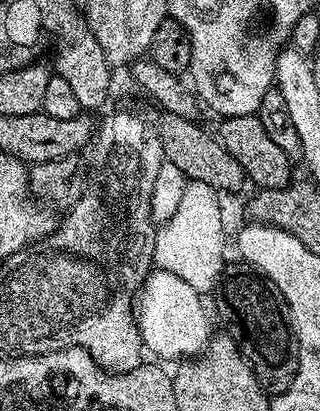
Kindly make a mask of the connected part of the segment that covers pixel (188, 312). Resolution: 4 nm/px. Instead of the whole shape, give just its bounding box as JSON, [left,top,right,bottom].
[135,271,210,360]

